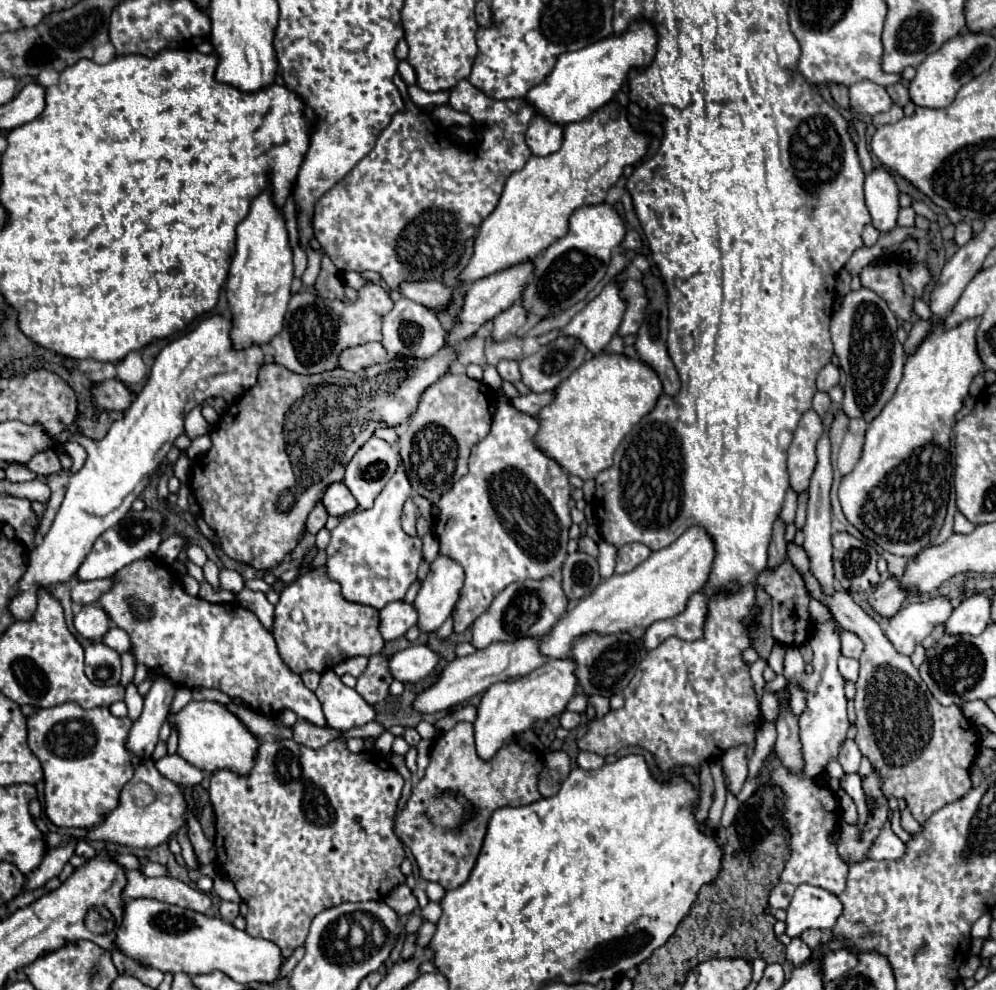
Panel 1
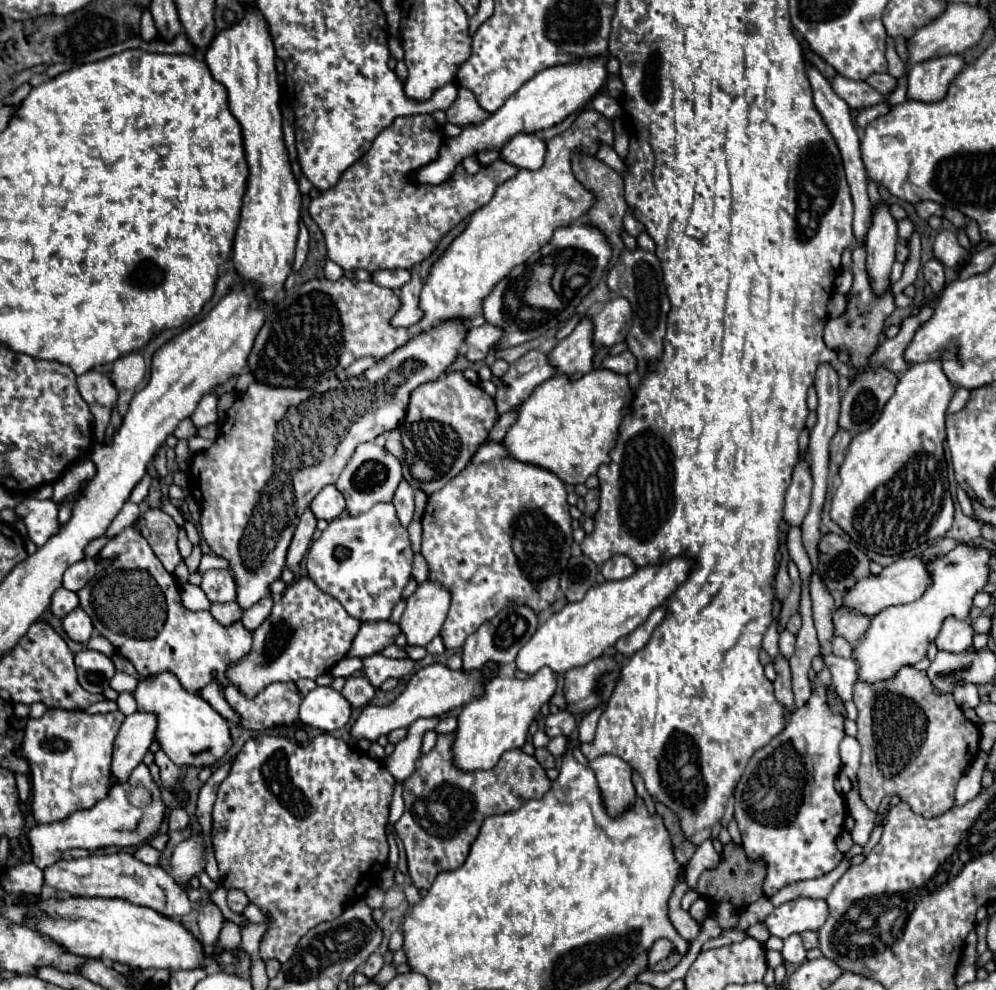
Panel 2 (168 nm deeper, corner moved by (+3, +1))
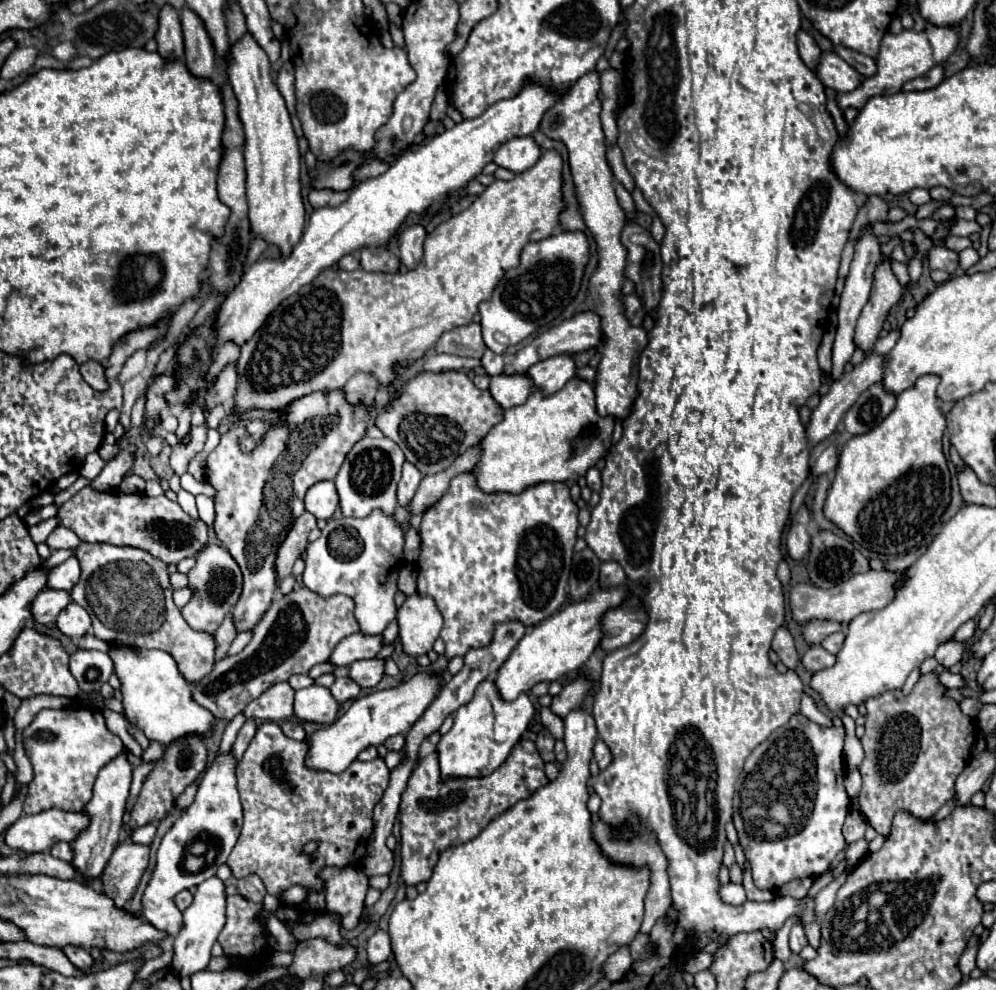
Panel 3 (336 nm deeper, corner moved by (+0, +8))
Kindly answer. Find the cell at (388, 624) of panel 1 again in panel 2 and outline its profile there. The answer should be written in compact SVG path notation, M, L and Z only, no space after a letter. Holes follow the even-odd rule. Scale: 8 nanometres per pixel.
M367 621L361 623L361 629L353 641L349 651L351 657L369 657L379 653L383 647L393 645L395 637L401 633L401 627L391 621L377 621L377 625L369 625Z

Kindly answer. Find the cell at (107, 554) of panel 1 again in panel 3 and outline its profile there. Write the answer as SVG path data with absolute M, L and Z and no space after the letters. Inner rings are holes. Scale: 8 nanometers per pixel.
M72 556L64 564L52 568L48 572L46 588L48 590L66 590L66 592L70 592L72 586L78 582L78 578L80 578L80 566L78 566L78 560Z

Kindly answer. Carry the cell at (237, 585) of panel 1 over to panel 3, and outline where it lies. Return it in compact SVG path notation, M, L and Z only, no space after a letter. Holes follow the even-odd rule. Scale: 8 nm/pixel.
M206 546L198 556L194 568L188 572L188 588L194 590L192 600L182 608L182 616L194 630L216 634L224 618L232 612L232 606L236 606L240 594L242 594L242 572L236 560L224 550L222 546Z

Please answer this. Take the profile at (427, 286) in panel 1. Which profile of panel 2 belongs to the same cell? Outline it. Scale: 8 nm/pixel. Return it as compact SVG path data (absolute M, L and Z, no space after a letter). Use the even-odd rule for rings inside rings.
M397 269L397 271L375 271L373 273L373 281L381 287L389 287L393 291L401 289L405 283L409 283L411 273L405 269Z

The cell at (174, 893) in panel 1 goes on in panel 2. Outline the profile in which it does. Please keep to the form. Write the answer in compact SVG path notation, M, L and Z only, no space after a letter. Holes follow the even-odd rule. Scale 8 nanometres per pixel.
M113 853L113 855L89 855L83 859L61 859L55 865L47 867L45 883L55 887L59 893L75 895L75 897L119 897L127 899L135 905L151 907L167 917L183 917L191 911L191 901L181 885L169 877L169 873L159 865L145 865L137 861L129 853Z

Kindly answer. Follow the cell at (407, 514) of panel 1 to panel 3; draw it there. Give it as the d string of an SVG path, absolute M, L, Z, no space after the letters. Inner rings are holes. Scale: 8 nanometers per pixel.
M404 462L404 466L402 466L402 480L398 484L398 504L400 506L406 506L412 500L414 492L420 486L420 480L422 480L420 470L416 470L416 466L412 466L410 462Z

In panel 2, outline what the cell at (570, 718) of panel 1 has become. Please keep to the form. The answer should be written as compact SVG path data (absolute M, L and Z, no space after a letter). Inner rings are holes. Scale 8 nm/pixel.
M559 711L555 715L549 715L547 717L547 723L545 723L545 733L549 737L557 737L557 735L573 735L577 723L575 723L575 717L569 713L569 711Z

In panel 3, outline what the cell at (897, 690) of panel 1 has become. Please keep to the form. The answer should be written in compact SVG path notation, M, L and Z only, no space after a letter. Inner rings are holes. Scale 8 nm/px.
M926 674L920 676L910 696L904 696L900 690L892 690L878 698L866 700L866 732L860 738L864 760L858 768L864 784L858 794L858 802L866 822L882 836L890 834L892 818L900 810L916 818L932 818L942 808L942 804L954 796L954 782L970 760L970 746L976 740L974 720L962 714L958 702L946 698L944 690L946 688L938 682L936 674Z

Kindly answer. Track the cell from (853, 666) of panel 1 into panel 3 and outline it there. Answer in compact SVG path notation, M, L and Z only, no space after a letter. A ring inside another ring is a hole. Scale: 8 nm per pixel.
M810 646L810 648L804 652L804 656L802 656L804 668L806 668L806 670L812 670L812 672L832 666L834 660L836 660L836 656L830 654L830 652L826 652L822 646Z

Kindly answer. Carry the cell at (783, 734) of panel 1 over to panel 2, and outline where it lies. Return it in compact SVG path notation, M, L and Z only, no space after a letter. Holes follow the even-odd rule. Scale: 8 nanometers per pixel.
M781 655L775 659L775 671L777 671L777 679L773 681L775 697L785 709L785 719L789 719L791 711L795 709L793 693L791 693L791 671L789 671L789 663Z

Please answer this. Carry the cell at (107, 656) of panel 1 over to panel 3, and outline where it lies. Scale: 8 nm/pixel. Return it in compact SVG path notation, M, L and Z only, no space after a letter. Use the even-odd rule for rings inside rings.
M76 650L70 656L70 672L82 692L96 692L104 682L108 682L114 664L106 652Z

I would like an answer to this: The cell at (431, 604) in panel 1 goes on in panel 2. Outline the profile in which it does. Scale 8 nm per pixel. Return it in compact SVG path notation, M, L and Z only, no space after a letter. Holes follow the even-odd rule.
M427 579L417 587L407 599L405 613L399 621L409 645L425 647L435 635L439 635L447 617L449 601L451 593L439 581Z

